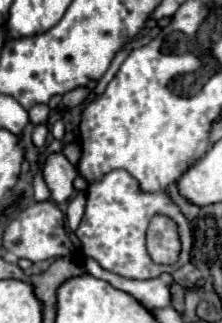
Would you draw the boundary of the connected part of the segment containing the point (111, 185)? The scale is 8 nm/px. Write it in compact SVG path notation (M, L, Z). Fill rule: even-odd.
M112 170L104 178L92 182L86 190L86 208L82 222L76 230L76 236L82 244L80 250L80 262L86 258L94 258L104 270L114 272L124 278L136 278L136 280L148 280L156 278L164 272L172 274L180 266L190 262L190 250L192 250L192 228L188 218L182 214L182 210L172 202L168 192L144 192L140 190L140 184L136 178L132 178L126 170ZM154 214L166 214L172 220L176 220L180 234L182 234L182 254L180 260L172 266L160 266L154 264L148 250L146 250L146 224Z

